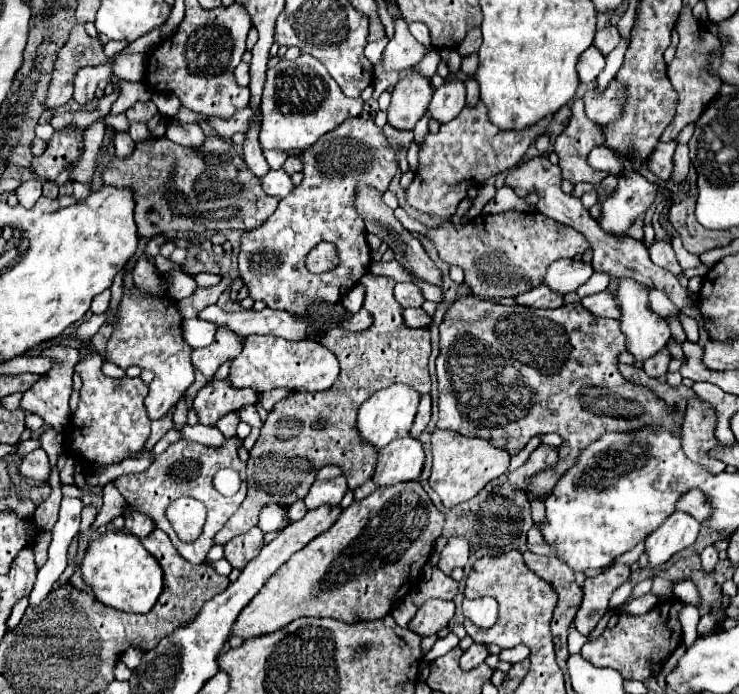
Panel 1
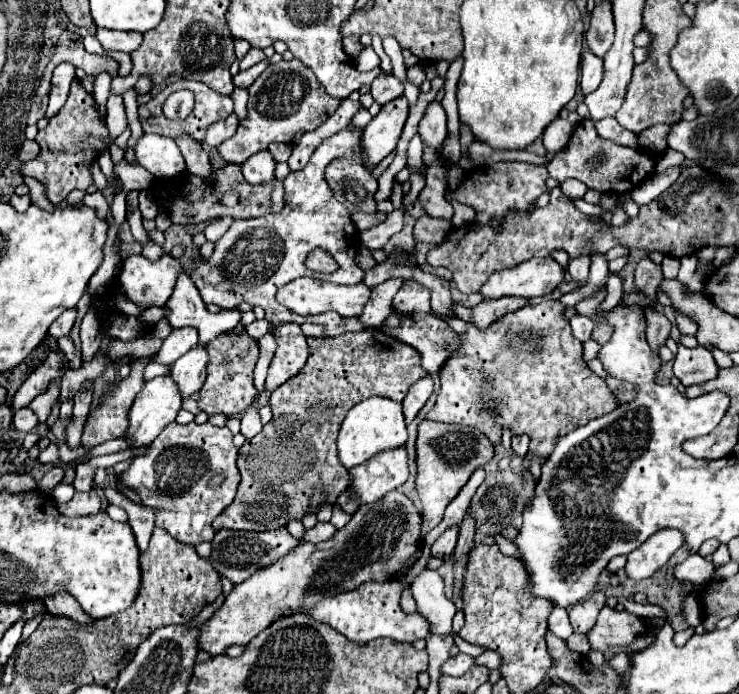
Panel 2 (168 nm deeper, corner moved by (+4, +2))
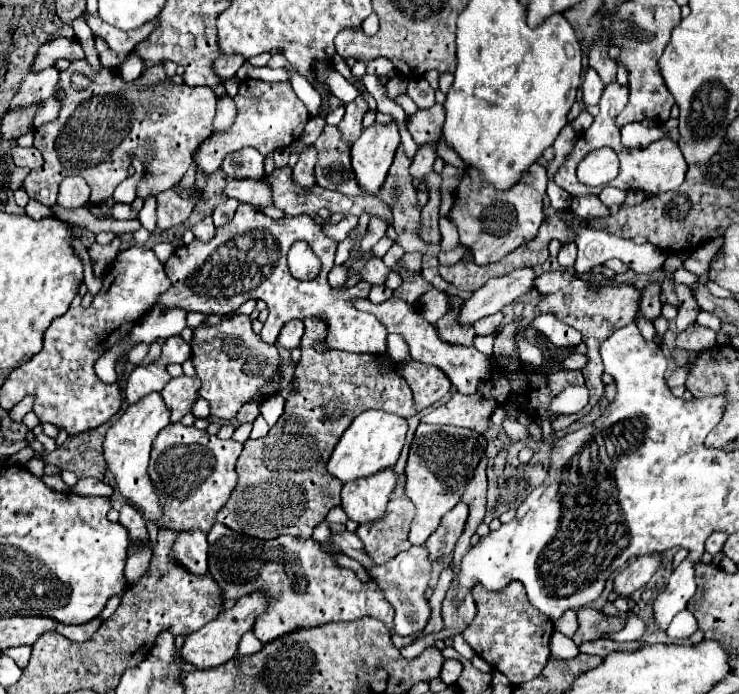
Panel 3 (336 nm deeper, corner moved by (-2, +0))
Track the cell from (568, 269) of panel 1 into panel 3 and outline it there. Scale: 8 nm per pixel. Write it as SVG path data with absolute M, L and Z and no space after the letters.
M516 268L504 276L488 280L480 290L476 290L460 310L460 322L474 324L476 320L500 312L504 306L536 290L534 268Z

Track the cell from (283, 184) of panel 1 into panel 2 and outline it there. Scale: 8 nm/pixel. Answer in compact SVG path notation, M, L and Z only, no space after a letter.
M262 150L250 158L246 158L242 164L242 174L250 184L264 184L268 180L274 180L274 160L268 150Z

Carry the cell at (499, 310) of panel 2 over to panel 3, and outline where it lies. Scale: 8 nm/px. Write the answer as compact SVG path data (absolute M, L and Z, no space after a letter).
M496 312L496 314L488 316L488 318L482 318L482 320L474 322L472 326L474 326L476 334L480 334L480 336L486 336L486 334L492 334L492 332L498 328L498 324L502 322L502 318L504 318L504 314L502 314L502 312Z

